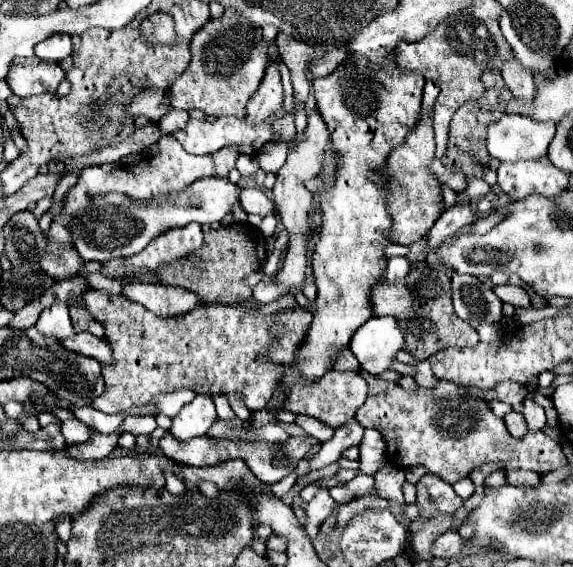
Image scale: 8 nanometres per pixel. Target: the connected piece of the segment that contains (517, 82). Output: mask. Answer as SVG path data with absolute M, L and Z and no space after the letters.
M510 59L508 63L504 63L502 77L516 99L532 101L534 81L532 81L532 75L528 75L528 71L524 71L524 67L520 67L518 59Z

